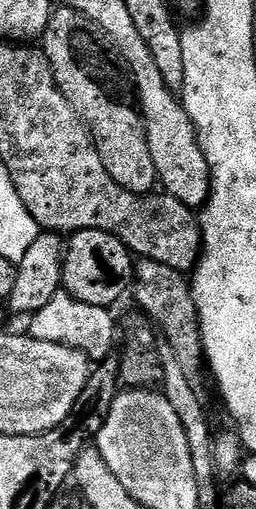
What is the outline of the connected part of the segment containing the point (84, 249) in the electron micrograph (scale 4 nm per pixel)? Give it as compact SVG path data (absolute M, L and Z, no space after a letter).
M77 230L67 239L62 286L74 300L112 308L127 290L129 293L133 282L134 255L118 236L101 230Z

